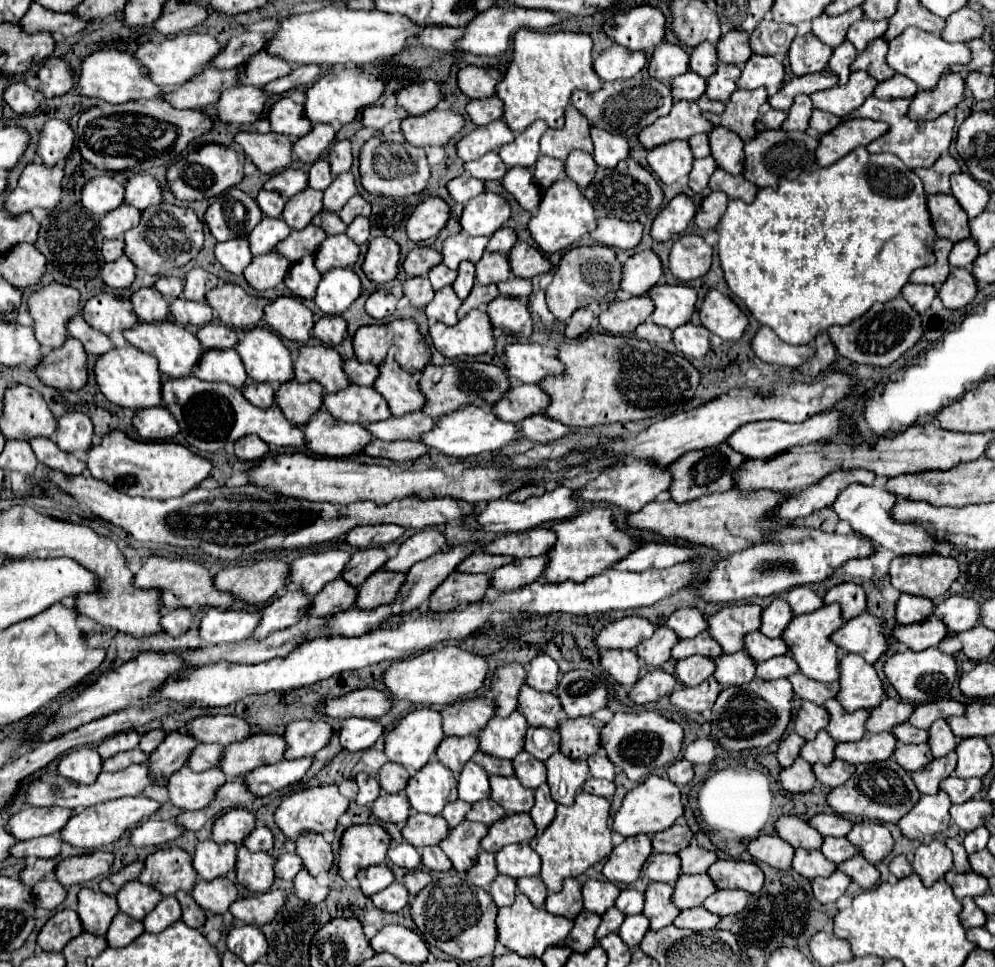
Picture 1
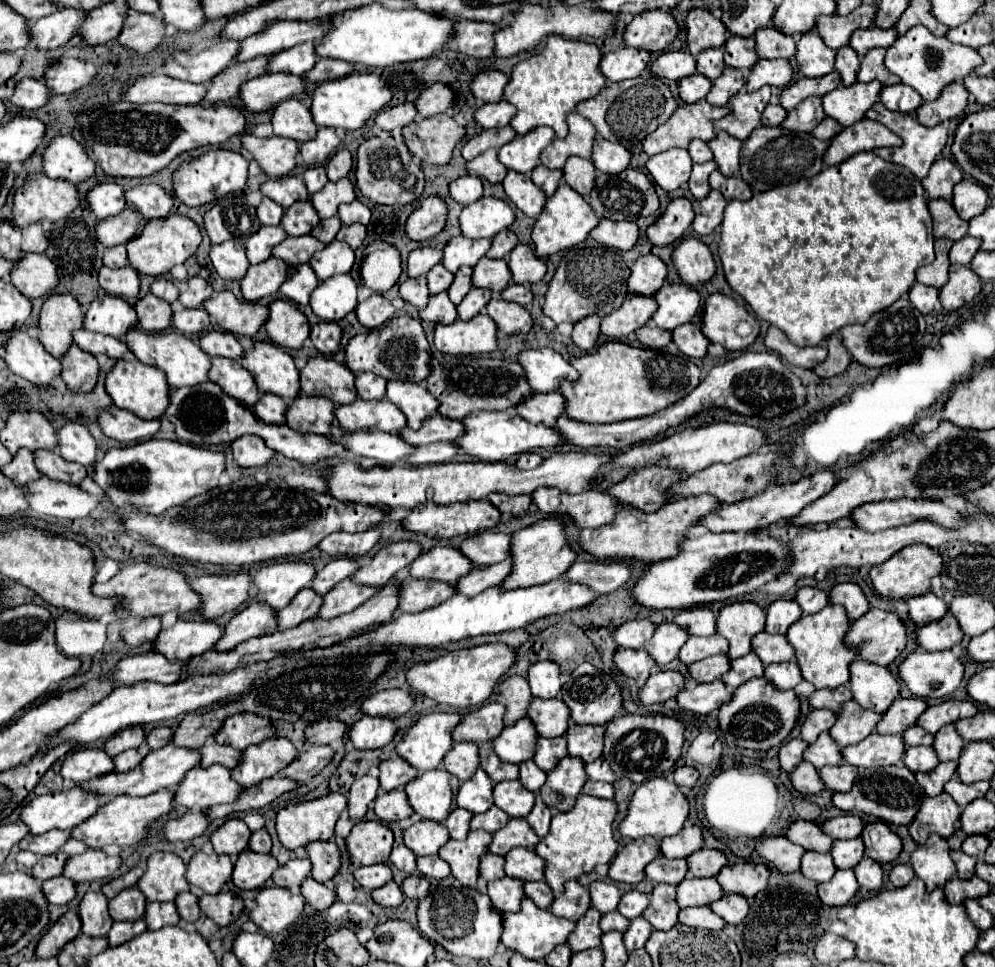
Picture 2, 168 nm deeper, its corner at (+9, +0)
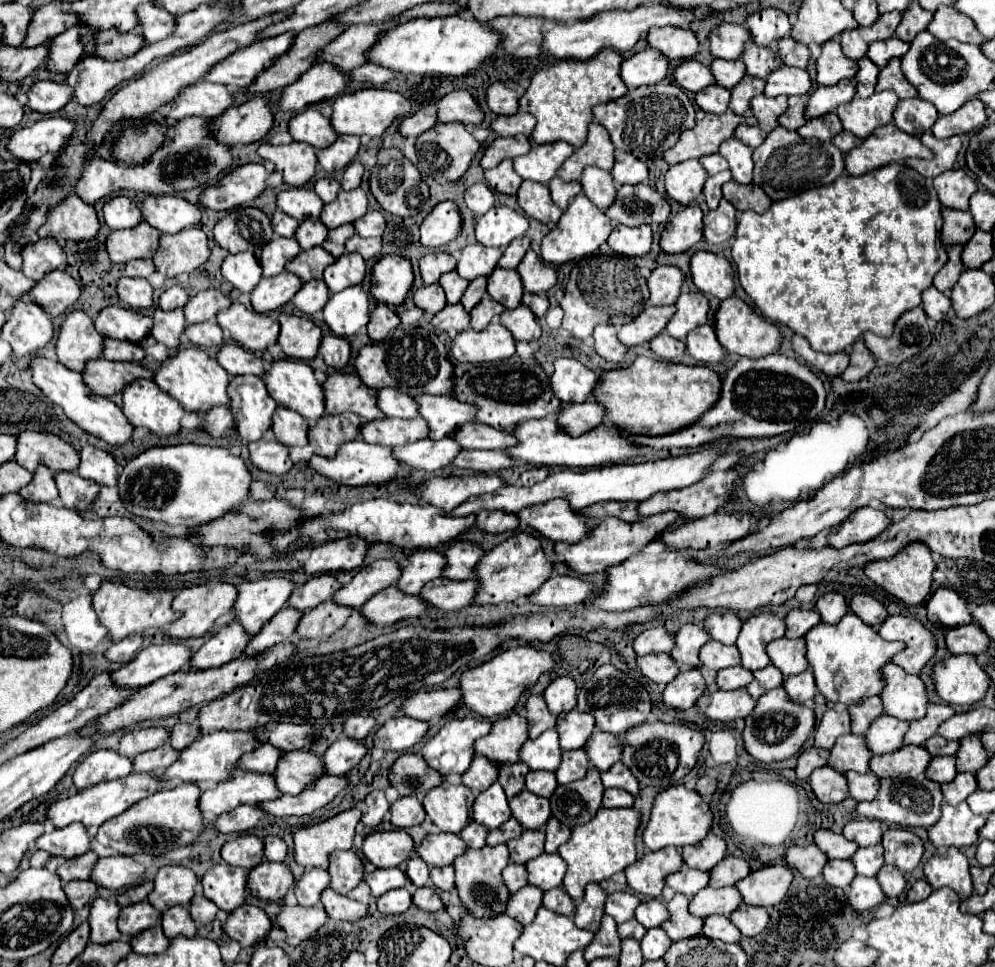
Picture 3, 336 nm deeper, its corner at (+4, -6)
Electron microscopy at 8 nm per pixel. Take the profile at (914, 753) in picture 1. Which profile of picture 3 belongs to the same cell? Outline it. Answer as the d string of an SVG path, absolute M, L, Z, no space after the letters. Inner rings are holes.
M942 756L942 758L932 758L926 776L934 782L952 782L952 778L956 778L958 770L956 770L956 756Z

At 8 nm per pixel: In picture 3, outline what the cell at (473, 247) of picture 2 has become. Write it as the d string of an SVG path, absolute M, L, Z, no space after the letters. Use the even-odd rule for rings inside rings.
M482 244L466 246L462 250L462 258L456 266L456 272L466 280L474 280L478 276L488 276L496 268L500 256L502 256L500 248L488 248Z

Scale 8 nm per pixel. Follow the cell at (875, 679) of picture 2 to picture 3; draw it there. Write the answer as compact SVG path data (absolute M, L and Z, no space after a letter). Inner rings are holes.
M890 662L888 666L884 666L884 680L886 686L880 696L884 700L886 714L908 722L924 718L930 702L926 684L920 676L912 676L904 668Z

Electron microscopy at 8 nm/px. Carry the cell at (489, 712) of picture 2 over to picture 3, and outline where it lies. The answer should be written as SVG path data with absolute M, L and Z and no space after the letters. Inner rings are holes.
M518 714L498 718L492 732L476 742L476 754L496 764L512 764L520 760L520 746L528 740L528 720Z

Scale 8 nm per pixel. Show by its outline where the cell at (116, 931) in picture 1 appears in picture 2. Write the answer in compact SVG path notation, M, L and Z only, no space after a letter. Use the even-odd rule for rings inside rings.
M135 920L135 922L113 922L107 938L109 938L109 946L119 946L131 938L135 938L137 934L145 932L145 920Z

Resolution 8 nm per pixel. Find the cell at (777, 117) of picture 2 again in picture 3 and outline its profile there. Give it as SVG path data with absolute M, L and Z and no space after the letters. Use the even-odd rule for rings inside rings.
M794 96L788 112L784 112L780 116L780 126L786 126L788 130L798 130L806 122L806 118L804 118L806 102L808 102L808 96Z

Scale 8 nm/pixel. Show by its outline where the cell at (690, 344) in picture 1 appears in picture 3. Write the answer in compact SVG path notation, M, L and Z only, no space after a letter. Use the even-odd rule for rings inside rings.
M708 324L698 326L696 330L692 330L692 334L688 334L686 348L688 354L702 364L718 364L726 356L726 350L716 340L714 328Z

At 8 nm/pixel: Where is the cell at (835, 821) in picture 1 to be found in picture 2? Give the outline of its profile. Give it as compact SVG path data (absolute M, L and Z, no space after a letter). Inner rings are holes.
M841 814L835 818L827 818L819 822L819 828L829 834L833 840L845 840L845 838L857 838L863 830L863 820L855 814Z

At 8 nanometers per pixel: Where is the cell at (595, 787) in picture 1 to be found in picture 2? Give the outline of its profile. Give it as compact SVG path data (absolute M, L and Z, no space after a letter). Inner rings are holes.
M587 780L587 784L583 786L583 792L589 796L597 796L597 798L613 798L613 786L607 782L591 782Z

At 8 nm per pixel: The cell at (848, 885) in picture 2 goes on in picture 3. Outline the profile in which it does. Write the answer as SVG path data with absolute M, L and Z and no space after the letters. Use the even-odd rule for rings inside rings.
M856 876L850 888L846 890L846 898L854 910L864 912L864 910L874 910L876 906L880 906L886 896L880 890L880 884L876 878Z

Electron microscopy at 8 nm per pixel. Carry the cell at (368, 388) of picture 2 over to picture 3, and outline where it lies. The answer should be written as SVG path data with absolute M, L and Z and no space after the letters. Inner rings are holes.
M386 388L378 392L378 408L386 414L386 416L394 416L394 418L416 418L420 416L416 400L408 394L402 394L398 390Z

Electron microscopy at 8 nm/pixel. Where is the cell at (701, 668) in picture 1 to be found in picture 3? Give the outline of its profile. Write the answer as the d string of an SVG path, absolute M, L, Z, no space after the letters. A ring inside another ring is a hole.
M732 666L718 672L718 686L720 690L738 690L746 688L752 682L752 672L744 670L744 666Z

